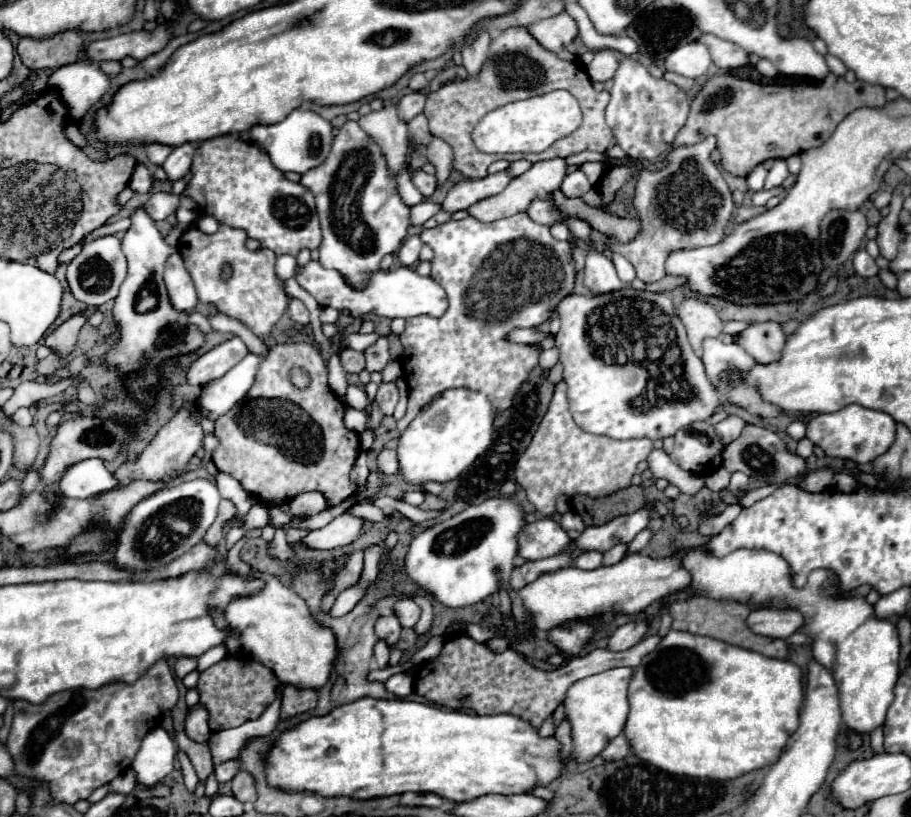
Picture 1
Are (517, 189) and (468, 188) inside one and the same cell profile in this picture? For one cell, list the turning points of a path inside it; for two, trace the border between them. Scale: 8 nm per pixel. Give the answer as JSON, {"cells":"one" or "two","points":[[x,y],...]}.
{"cells":"two","points":[[467,210],[471,205],[475,205],[475,203],[487,199],[487,197],[493,197],[493,195],[502,193],[511,182],[513,175]]}

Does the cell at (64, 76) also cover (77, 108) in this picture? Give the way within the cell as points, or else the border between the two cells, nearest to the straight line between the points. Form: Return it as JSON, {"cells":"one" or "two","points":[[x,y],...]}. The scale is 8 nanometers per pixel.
{"cells":"one","points":[[80,92]]}

